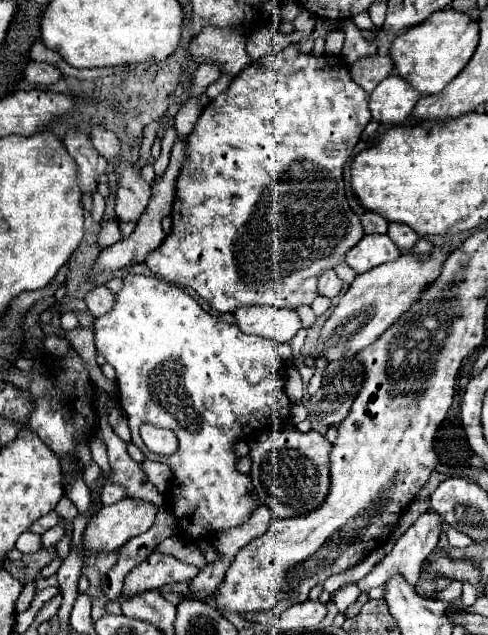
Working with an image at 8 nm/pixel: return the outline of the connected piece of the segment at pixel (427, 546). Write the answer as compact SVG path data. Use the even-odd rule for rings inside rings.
M426 512L426 514L422 514L422 516L408 528L408 532L396 540L396 544L394 544L394 548L388 552L388 556L386 556L380 564L376 564L368 576L364 576L362 580L358 580L358 588L360 588L362 592L368 592L368 590L372 590L372 588L376 588L376 586L384 586L384 584L390 580L390 576L396 576L396 574L402 574L402 576L408 580L408 584L416 588L416 586L418 586L418 580L420 580L422 564L424 564L426 556L436 548L438 538L440 538L440 534L442 534L440 522L442 522L442 518L440 518L436 512Z

